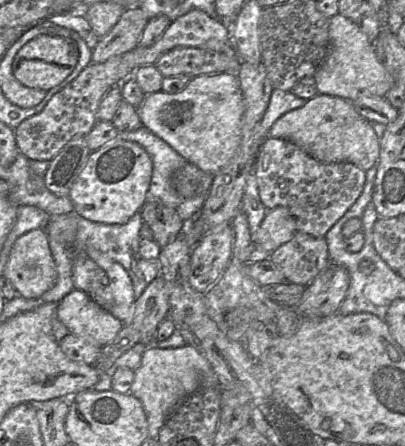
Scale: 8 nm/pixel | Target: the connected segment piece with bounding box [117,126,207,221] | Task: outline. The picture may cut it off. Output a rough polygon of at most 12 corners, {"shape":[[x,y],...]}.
{"shape":[[144,126],[118,132],[152,160],[146,201],[174,208],[183,221],[202,209],[207,194],[185,199],[173,173],[189,162]]}

